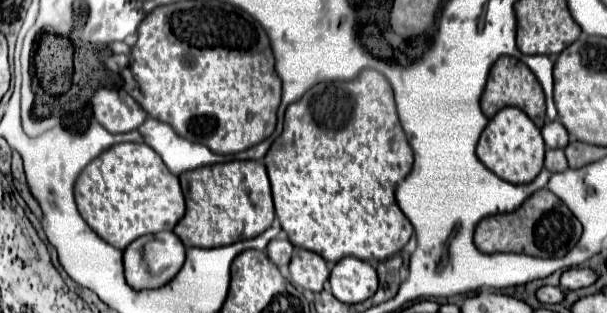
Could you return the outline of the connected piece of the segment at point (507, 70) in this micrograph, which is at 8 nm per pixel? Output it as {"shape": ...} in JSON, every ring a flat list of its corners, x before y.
{"shape":[[501,56,491,68,491,74,489,74,483,98,481,98,481,108,487,118,493,118,501,108,507,108,507,106,515,106,515,108,523,110,533,120,535,126,543,128,543,124,545,124,545,94,543,94,541,84,537,82,535,74,521,60,511,58,511,56]]}

